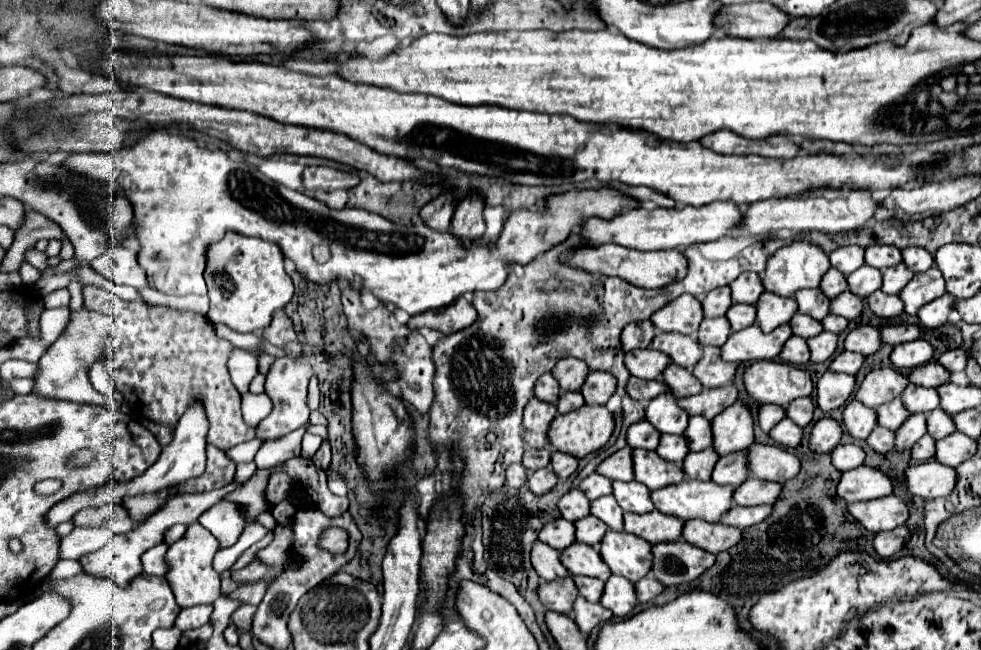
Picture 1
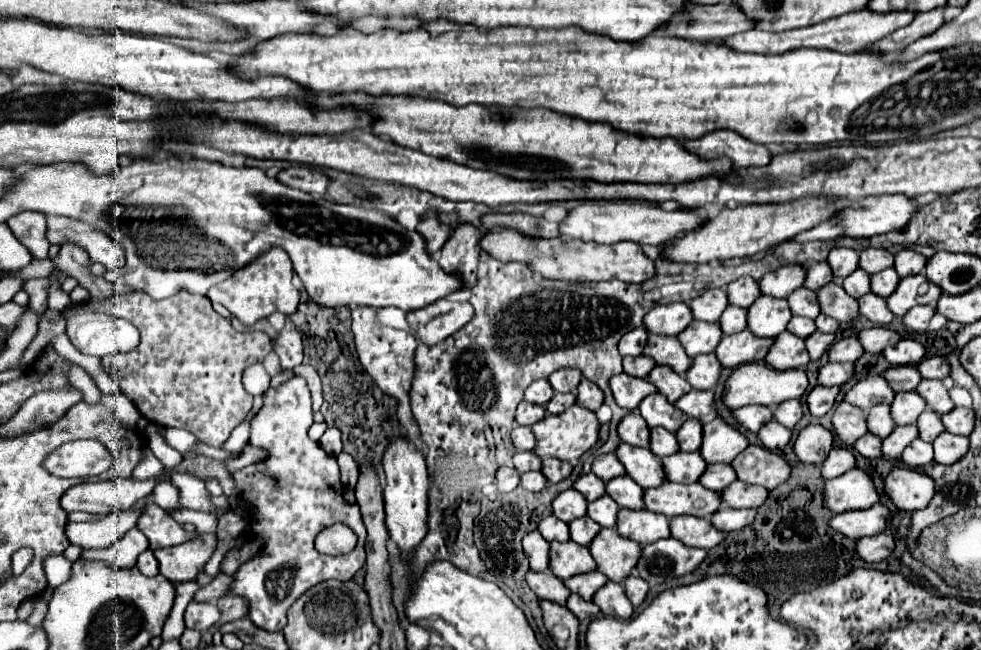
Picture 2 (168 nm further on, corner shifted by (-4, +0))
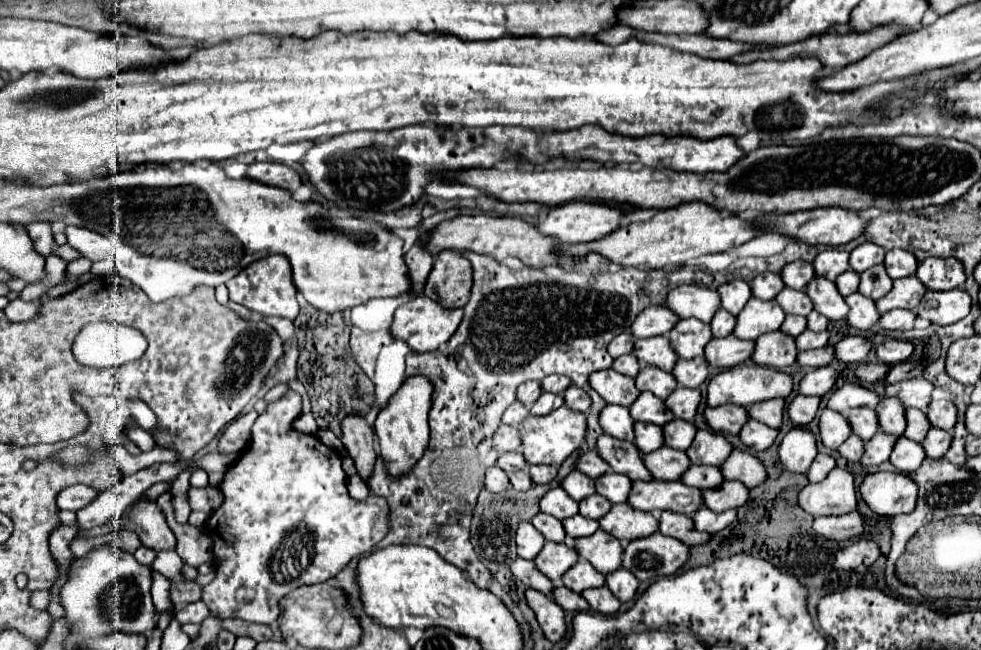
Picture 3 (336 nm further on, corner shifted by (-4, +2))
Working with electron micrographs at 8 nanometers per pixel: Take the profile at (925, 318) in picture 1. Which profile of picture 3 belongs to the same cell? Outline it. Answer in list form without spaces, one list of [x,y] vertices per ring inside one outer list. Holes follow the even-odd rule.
[[[890,310],[880,316],[878,328],[882,330],[912,330],[916,314],[910,310]]]

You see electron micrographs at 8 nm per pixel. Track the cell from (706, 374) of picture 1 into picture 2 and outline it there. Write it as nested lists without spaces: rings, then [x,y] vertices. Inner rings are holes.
[[[708,352],[694,358],[694,364],[686,372],[686,380],[692,384],[694,390],[710,390],[716,388],[720,372],[722,364],[718,362],[714,352]]]

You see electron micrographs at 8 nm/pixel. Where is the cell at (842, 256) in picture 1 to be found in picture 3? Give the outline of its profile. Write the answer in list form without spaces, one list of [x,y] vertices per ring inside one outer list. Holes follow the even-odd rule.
[[[824,250],[816,256],[812,262],[816,276],[836,280],[842,272],[846,272],[848,266],[848,252],[838,252],[838,250]]]

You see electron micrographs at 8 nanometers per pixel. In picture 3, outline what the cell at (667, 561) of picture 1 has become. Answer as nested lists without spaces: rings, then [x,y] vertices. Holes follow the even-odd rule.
[[[654,532],[624,546],[622,568],[630,570],[640,582],[656,580],[656,576],[676,574],[688,556],[686,544]]]

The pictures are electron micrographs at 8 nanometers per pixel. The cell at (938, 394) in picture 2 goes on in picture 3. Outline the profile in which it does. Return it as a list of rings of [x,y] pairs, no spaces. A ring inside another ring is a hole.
[[[922,376],[890,384],[884,390],[884,396],[898,398],[906,408],[912,406],[912,408],[920,408],[920,410],[926,410],[928,402],[932,398],[930,394],[932,394],[932,384],[928,380],[924,380]]]

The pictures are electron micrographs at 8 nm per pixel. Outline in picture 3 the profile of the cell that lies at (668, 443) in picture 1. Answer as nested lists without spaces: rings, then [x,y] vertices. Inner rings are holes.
[[[634,422],[634,444],[644,454],[664,446],[664,436],[660,426],[650,422]]]

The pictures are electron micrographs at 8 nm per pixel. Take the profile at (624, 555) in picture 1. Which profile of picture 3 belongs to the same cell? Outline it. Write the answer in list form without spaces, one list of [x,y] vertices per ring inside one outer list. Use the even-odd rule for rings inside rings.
[[[596,530],[592,536],[586,538],[576,538],[574,548],[600,574],[614,572],[622,564],[622,544],[604,530]]]

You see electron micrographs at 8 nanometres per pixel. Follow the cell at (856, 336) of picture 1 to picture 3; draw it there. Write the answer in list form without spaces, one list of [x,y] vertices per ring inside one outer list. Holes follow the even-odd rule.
[[[824,346],[824,348],[818,348],[818,350],[798,352],[796,364],[798,364],[798,366],[820,368],[820,366],[828,366],[832,360],[834,360],[834,350],[832,350],[832,346]]]

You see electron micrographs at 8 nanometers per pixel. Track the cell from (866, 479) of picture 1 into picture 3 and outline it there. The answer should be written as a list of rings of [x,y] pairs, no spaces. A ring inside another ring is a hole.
[[[834,468],[822,482],[808,484],[800,490],[798,506],[812,516],[842,516],[856,510],[852,474],[848,470]]]

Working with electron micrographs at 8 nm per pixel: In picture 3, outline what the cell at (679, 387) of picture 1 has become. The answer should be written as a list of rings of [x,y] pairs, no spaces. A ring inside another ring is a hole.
[[[646,366],[644,370],[640,370],[634,382],[640,392],[652,392],[660,400],[666,400],[672,394],[672,390],[678,386],[672,374],[658,370],[656,366]]]

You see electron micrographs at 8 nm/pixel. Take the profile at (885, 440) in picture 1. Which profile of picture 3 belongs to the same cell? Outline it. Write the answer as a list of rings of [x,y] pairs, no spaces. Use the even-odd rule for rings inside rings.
[[[850,436],[842,446],[838,446],[836,448],[846,460],[850,460],[850,462],[858,462],[860,458],[862,458],[862,454],[864,454],[864,442],[858,438],[858,436]]]

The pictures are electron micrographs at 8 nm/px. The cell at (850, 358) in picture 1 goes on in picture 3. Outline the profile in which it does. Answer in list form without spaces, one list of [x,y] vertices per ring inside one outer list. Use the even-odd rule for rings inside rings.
[[[830,366],[816,368],[816,370],[808,372],[800,380],[798,394],[804,394],[804,396],[824,396],[828,390],[832,390],[836,378],[838,378],[838,372],[834,368],[830,368]]]

